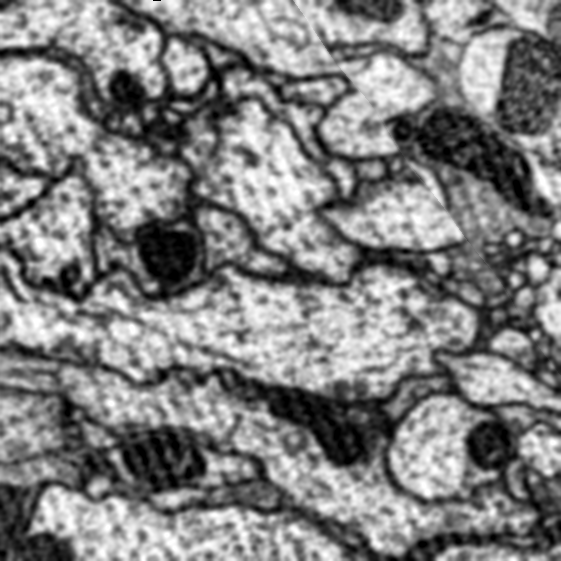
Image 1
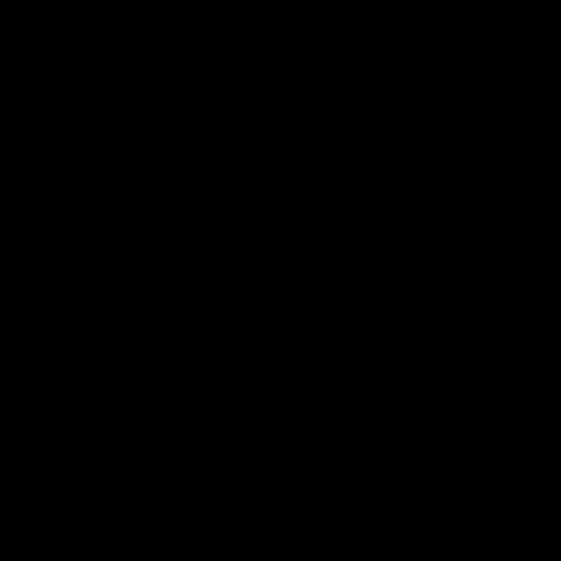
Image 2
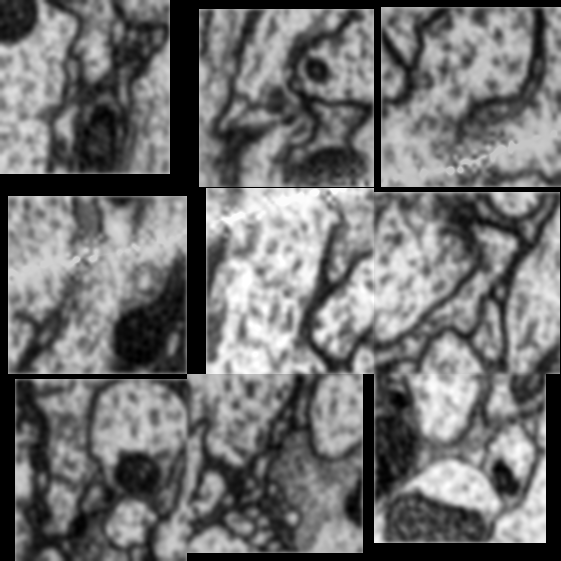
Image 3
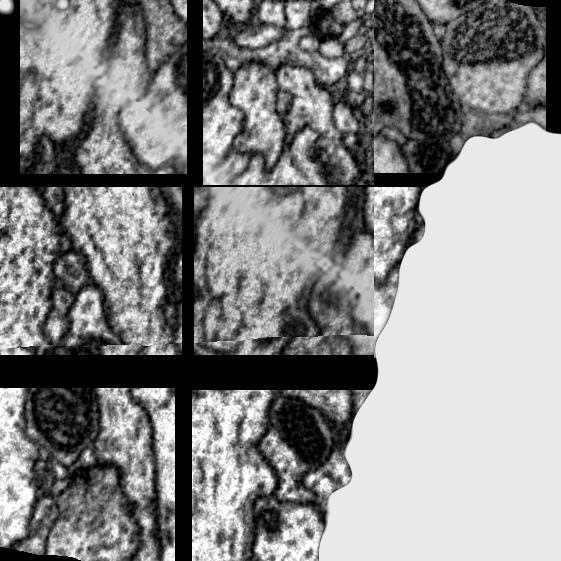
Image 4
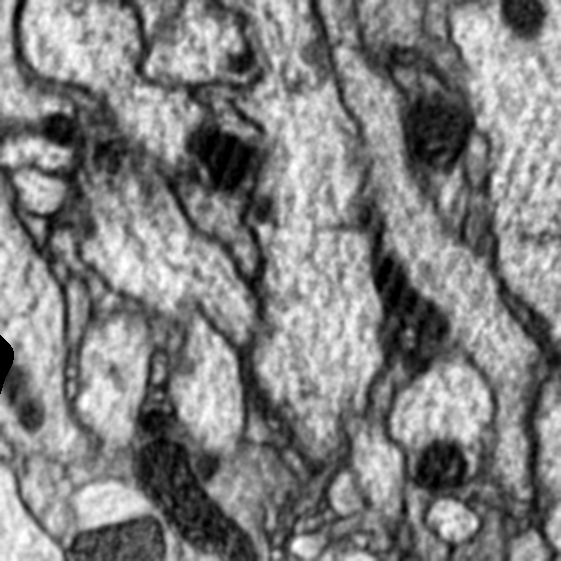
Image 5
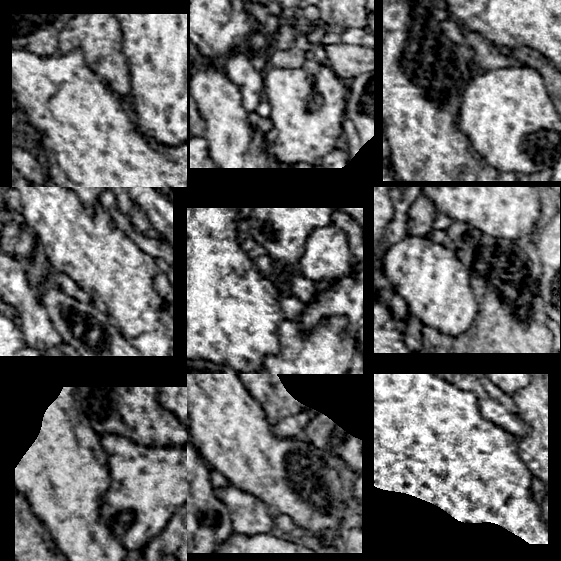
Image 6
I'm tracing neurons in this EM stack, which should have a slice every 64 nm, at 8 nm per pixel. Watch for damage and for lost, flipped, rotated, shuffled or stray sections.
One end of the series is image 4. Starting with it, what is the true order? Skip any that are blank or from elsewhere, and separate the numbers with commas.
4, 5, 1, 3, 6

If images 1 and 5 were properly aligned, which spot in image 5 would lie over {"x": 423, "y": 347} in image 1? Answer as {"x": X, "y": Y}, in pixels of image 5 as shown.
{"x": 341, "y": 409}

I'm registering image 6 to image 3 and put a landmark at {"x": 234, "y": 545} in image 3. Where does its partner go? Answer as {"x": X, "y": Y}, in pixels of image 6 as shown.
{"x": 298, "y": 77}

